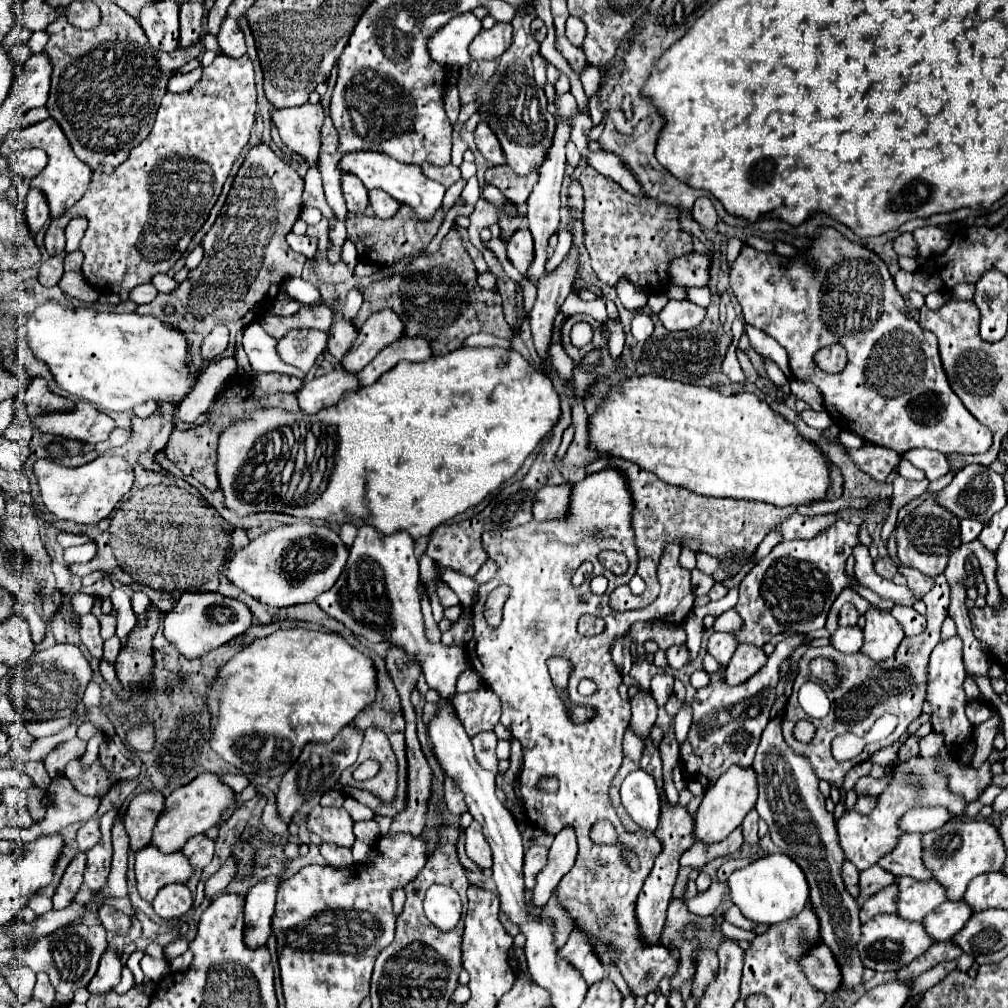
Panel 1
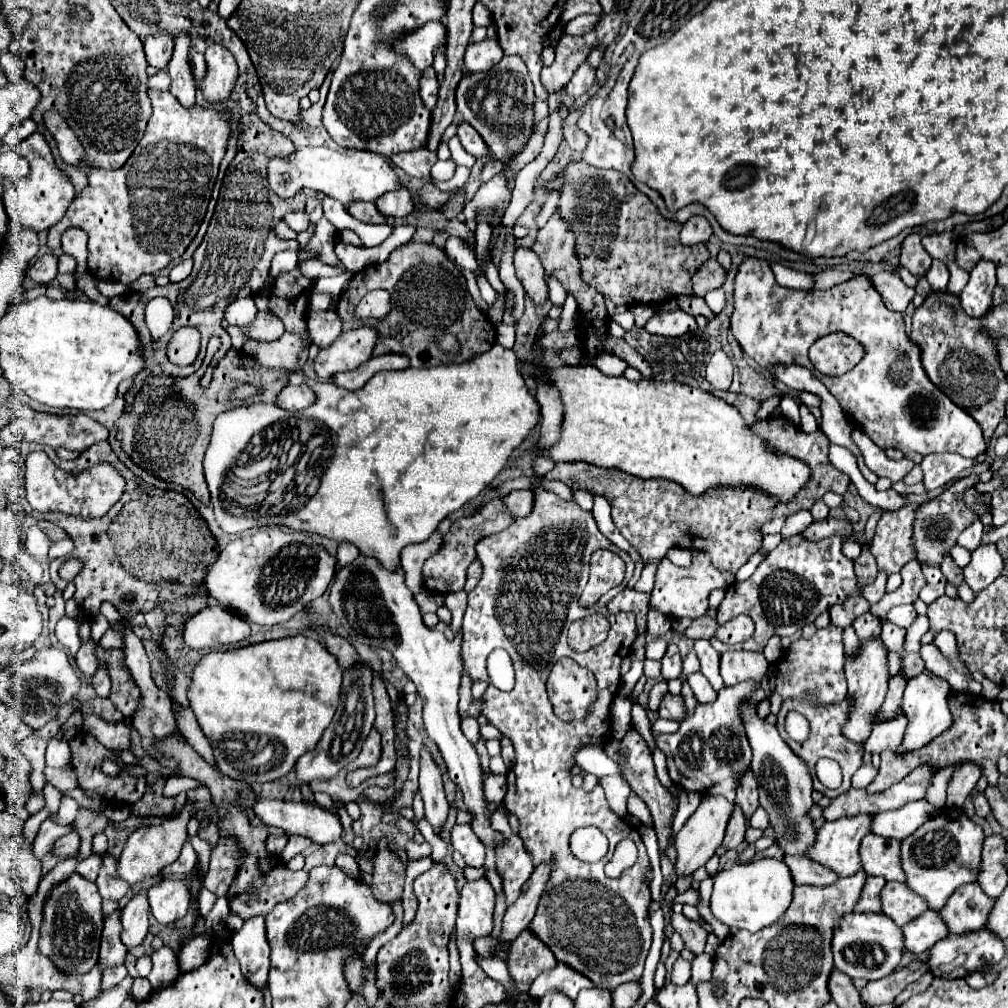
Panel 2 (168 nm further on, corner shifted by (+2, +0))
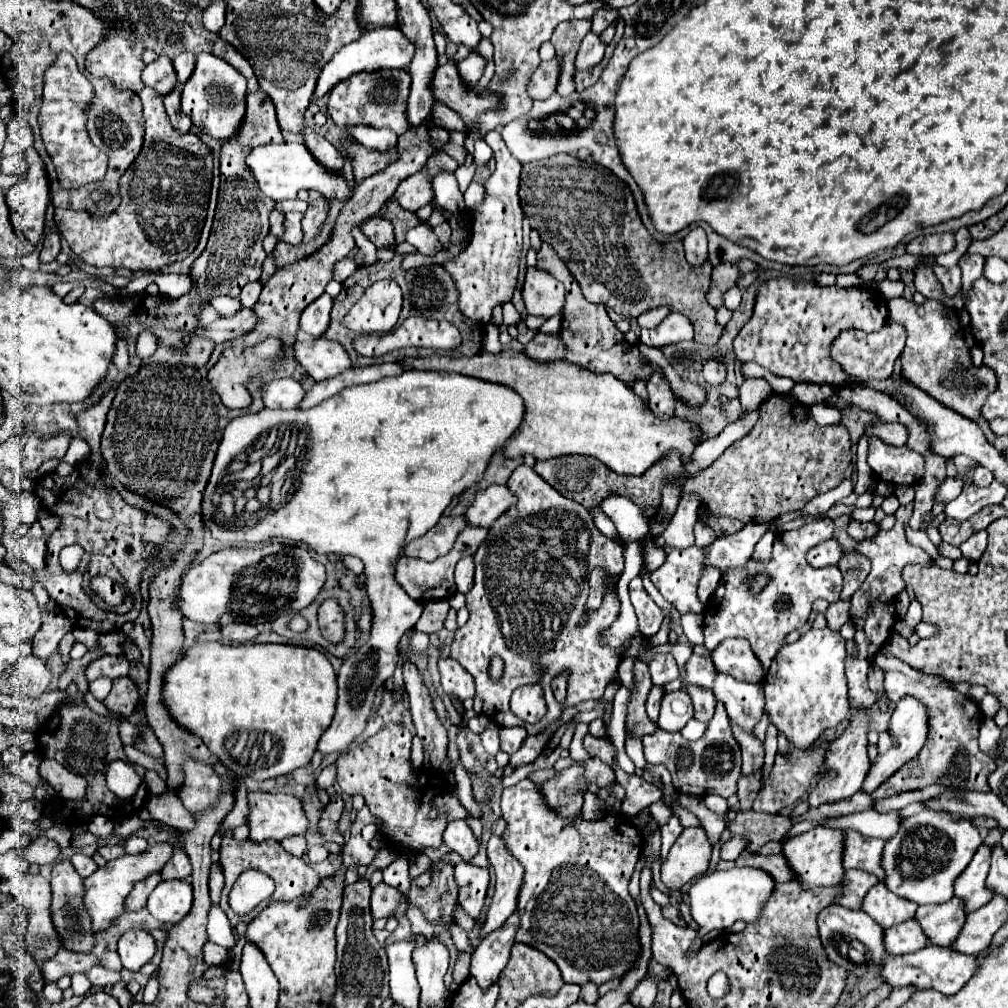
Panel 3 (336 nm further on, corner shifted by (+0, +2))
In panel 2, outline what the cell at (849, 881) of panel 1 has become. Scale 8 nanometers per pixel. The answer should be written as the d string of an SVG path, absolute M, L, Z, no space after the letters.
M771 845L765 851L757 851L755 859L761 857L773 857L779 859L783 863L787 863L787 867L791 869L791 875L795 879L797 885L817 885L817 887L825 887L825 885L833 885L839 875L835 871L831 871L829 867L823 867L821 863L815 863L813 859L807 857L797 857L797 855L787 855L779 849L779 845Z

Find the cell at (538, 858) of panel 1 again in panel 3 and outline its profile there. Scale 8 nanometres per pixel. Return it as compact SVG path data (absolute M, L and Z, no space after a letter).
M501 837L489 839L487 855L495 869L497 883L495 883L495 895L491 899L491 905L487 909L487 915L481 927L481 937L487 937L491 931L503 927L509 915L515 913L517 889L521 887L521 877L523 877L521 863L509 857L509 851L505 849L505 843L501 841Z

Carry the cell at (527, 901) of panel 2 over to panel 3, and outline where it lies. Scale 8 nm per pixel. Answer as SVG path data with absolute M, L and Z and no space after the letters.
M513 913L501 929L489 933L481 941L481 945L473 951L469 975L475 977L481 989L489 989L499 981L499 975L509 961L509 951L513 947L517 925L519 925L519 913Z

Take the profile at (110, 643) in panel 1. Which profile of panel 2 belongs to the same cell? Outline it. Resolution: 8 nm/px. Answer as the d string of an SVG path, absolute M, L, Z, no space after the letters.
M99 663L95 675L93 675L93 687L99 693L99 697L109 697L109 689L111 689L111 677L109 677L109 667L107 663Z

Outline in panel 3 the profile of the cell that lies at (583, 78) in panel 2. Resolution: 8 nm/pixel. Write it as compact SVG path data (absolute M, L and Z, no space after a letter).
M591 31L591 33L583 39L581 49L579 49L579 53L577 53L577 71L589 69L589 67L595 67L597 63L601 63L603 53L605 53L605 43L601 41L599 35L595 35L595 33Z

